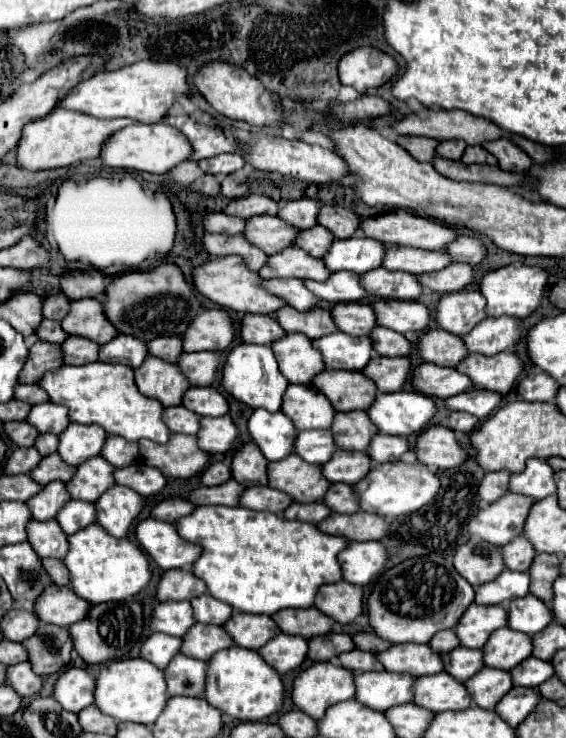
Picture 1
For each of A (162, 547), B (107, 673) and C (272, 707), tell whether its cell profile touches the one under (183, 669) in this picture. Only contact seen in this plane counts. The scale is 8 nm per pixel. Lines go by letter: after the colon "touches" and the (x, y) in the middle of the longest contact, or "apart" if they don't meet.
A: apart
B: touches (166, 684)
C: touches (206, 679)

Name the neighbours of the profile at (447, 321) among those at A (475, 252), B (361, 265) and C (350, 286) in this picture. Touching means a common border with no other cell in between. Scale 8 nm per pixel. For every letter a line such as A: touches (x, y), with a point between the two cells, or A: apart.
A: apart
B: apart
C: apart

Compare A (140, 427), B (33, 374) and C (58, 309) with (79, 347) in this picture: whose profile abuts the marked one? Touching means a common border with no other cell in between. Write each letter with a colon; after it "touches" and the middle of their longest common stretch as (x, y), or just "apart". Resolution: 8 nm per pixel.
A: touches (82, 363)
B: touches (63, 354)
C: apart

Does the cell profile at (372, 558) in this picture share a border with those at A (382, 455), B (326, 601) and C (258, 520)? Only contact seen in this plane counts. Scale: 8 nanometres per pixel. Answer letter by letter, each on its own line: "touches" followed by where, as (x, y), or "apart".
A: apart
B: touches (352, 583)
C: touches (339, 560)

